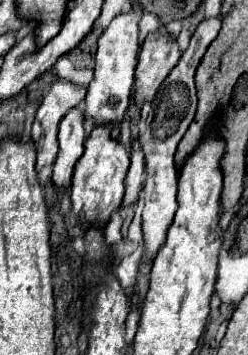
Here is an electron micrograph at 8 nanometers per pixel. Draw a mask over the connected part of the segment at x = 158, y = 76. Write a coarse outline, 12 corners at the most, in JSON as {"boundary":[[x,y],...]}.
{"boundary":[[151,33],[135,71],[135,105],[151,103],[179,61],[169,33]]}

